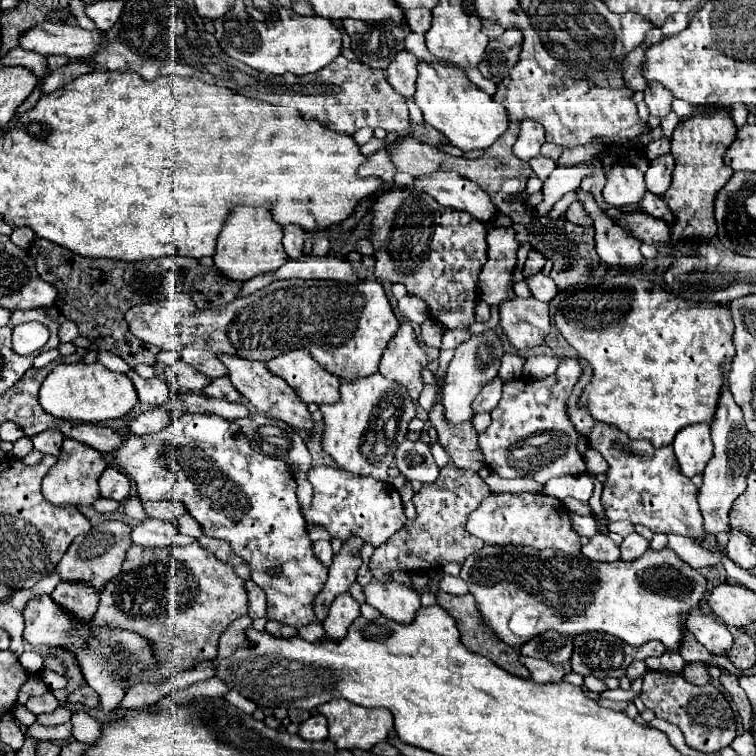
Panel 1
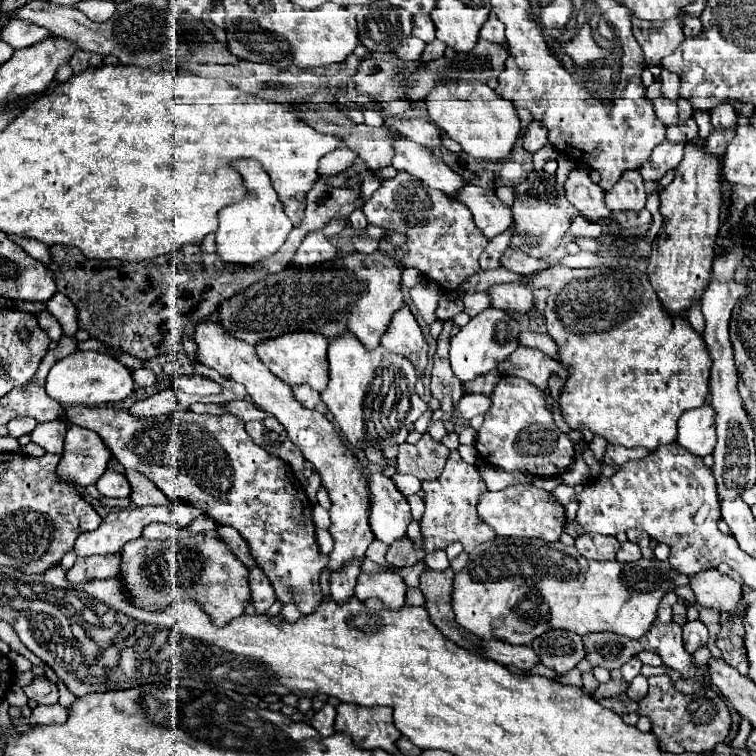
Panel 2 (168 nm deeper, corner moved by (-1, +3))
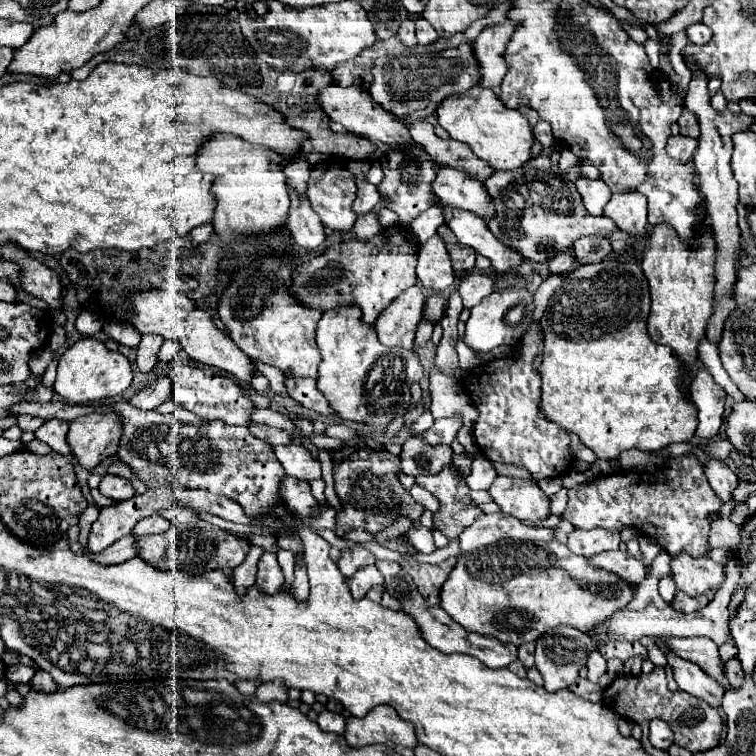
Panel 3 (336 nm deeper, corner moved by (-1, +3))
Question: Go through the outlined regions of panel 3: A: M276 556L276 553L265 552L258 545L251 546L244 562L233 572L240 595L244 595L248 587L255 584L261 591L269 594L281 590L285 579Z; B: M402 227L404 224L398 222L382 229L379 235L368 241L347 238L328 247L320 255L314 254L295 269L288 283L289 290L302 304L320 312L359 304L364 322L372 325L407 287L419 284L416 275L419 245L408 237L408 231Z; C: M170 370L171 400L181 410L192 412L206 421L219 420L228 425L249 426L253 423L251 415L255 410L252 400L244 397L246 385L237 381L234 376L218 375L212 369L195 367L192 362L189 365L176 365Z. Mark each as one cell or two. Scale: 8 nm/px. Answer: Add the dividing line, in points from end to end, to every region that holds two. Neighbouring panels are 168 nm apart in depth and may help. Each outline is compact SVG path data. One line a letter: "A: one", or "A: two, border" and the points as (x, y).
A: two, border (264, 551), (257, 563), (254, 577), (255, 583)
B: one
C: one

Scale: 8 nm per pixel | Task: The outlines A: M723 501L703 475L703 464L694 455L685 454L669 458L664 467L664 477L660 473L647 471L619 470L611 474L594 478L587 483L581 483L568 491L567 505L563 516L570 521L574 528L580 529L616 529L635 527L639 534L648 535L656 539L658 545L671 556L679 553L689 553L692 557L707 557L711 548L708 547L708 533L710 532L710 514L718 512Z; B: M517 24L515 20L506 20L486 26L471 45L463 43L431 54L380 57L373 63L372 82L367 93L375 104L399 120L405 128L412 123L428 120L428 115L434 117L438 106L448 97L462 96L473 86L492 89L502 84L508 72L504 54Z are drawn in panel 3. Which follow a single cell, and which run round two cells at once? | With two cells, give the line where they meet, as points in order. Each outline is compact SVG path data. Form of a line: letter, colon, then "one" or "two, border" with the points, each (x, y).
A: one
B: two, border (471, 45), (471, 51), (478, 68), (477, 85)

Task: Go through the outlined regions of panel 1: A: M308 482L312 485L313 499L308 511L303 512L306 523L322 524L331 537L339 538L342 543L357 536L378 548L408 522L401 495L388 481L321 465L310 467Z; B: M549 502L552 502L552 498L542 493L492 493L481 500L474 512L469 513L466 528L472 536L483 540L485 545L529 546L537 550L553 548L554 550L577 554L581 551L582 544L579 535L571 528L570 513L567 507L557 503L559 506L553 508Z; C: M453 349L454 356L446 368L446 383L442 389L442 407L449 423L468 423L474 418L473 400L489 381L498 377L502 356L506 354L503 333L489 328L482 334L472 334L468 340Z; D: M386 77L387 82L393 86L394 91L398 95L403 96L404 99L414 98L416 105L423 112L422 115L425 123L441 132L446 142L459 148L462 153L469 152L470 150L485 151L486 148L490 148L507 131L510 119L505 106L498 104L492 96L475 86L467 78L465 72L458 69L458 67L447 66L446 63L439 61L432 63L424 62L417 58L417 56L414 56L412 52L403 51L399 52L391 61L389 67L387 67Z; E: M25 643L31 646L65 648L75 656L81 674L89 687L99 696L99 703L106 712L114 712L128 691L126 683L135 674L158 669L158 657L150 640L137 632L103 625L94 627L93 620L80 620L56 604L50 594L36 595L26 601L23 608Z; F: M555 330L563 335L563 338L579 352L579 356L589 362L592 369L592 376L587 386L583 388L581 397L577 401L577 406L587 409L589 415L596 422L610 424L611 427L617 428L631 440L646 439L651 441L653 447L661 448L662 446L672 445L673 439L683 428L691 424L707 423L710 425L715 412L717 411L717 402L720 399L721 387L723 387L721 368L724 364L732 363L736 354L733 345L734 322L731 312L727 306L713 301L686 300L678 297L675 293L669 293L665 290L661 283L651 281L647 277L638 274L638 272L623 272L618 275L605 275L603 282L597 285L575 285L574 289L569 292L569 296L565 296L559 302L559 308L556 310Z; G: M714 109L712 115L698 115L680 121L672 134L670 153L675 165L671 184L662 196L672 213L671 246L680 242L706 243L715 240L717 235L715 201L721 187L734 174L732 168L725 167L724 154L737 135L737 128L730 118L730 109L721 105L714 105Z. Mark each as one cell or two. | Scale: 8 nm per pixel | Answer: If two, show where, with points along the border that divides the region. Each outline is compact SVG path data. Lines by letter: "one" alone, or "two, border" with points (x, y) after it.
A: one
B: one
C: one
D: two, border (420, 60), (417, 65), (415, 91), (412, 97)
E: one
F: one
G: one

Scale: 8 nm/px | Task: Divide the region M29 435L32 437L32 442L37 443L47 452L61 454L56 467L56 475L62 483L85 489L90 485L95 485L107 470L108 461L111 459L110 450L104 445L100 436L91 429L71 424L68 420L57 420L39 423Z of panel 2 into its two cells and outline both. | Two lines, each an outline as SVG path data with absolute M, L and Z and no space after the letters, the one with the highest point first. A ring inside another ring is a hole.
M68 420L39 423L29 435L32 437L32 442L37 443L47 452L61 454L63 453L65 435L69 429L69 424Z
M70 423L56 475L62 483L85 489L96 484L110 459L110 450L97 433Z

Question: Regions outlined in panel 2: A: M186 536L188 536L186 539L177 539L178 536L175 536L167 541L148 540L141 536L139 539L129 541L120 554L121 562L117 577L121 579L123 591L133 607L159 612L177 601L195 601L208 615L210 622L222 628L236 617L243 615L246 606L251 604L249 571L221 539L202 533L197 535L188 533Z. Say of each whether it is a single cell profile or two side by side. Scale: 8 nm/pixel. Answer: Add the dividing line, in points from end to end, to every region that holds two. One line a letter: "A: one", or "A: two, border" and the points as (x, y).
A: one

